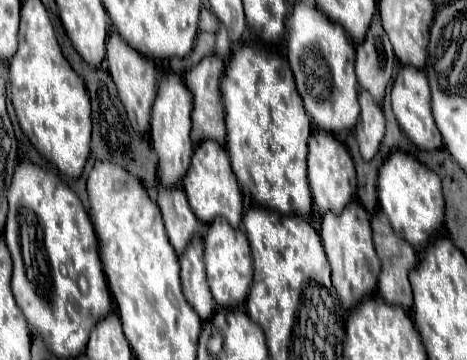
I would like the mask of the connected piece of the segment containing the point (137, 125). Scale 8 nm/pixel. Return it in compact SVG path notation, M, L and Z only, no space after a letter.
M112 33L108 43L106 43L106 61L108 61L110 77L116 83L118 97L120 97L120 101L128 113L132 129L138 135L146 135L152 101L156 97L156 91L158 91L158 79L156 79L154 63L150 59L144 59L144 55L140 55L138 51L132 51L132 47L128 47L128 43L124 43L124 39L120 39L120 35L116 35L116 33Z

